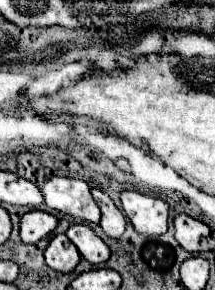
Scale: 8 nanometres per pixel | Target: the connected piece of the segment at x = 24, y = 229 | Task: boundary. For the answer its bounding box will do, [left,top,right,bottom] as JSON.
[20,210,58,244]

